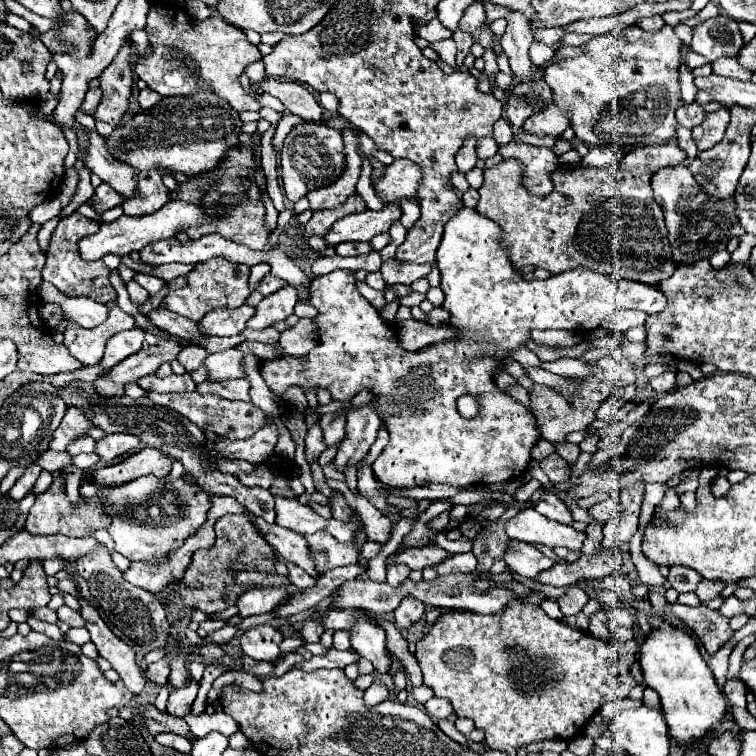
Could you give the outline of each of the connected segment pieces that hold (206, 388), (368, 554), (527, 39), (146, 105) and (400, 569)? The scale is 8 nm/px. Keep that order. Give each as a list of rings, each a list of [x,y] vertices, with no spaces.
[[[228,379],[228,381],[220,381],[220,383],[210,383],[204,381],[196,387],[198,393],[216,393],[224,399],[230,401],[250,401],[250,383],[246,379]]]
[[[366,541],[366,543],[362,545],[362,549],[360,549],[360,557],[368,561],[368,559],[376,557],[376,555],[380,553],[380,549],[382,549],[380,543],[376,543],[376,541]]]
[[[510,11],[506,15],[508,27],[502,35],[502,49],[510,59],[512,73],[518,79],[530,79],[532,75],[532,61],[528,57],[528,47],[534,41],[528,17],[522,11]]]
[[[142,89],[140,91],[140,95],[138,95],[138,105],[142,107],[142,109],[150,109],[150,107],[154,107],[158,101],[160,101],[162,97],[158,95],[158,93],[154,93],[152,89]]]
[[[388,565],[388,577],[386,581],[390,585],[400,585],[404,579],[408,579],[410,567],[408,565]]]

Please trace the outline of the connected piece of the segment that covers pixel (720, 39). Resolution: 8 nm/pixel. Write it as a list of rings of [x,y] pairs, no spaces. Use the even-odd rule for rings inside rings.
[[[718,15],[698,23],[692,27],[692,31],[692,51],[708,61],[716,61],[720,57],[738,57],[738,51],[744,45],[738,23],[728,15]]]

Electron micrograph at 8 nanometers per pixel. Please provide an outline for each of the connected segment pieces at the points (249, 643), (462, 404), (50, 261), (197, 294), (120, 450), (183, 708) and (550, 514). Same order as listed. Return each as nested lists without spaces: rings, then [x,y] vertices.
[[[258,625],[240,635],[240,647],[244,655],[256,661],[270,661],[274,663],[280,655],[282,633],[272,625]]]
[[[464,395],[457,400],[457,409],[462,417],[476,417],[479,413],[477,399],[471,395]]]
[[[74,213],[66,219],[62,219],[58,223],[58,227],[54,229],[50,243],[46,247],[46,265],[42,269],[42,277],[44,281],[50,281],[52,285],[56,285],[64,295],[68,297],[116,297],[116,291],[110,285],[110,279],[106,275],[106,265],[104,261],[92,261],[86,263],[78,257],[78,241],[88,235],[88,233],[96,233],[96,229],[100,227],[98,221],[84,217],[82,213]]]
[[[222,257],[196,265],[196,269],[192,273],[188,273],[186,277],[188,277],[188,285],[184,289],[168,291],[168,297],[164,299],[164,303],[166,303],[166,309],[170,309],[186,319],[192,319],[192,321],[200,321],[208,311],[212,311],[216,307],[230,307],[230,309],[240,307],[246,303],[246,299],[250,295],[250,287],[248,287],[250,267],[230,263]]]
[[[114,433],[114,435],[106,435],[104,439],[100,439],[96,443],[94,453],[100,457],[100,461],[114,463],[116,459],[136,451],[138,445],[140,445],[138,437],[130,437],[126,433]]]
[[[190,679],[186,683],[186,687],[182,689],[174,689],[168,697],[168,705],[166,705],[166,711],[174,717],[184,717],[186,713],[190,713],[190,707],[194,703],[194,697],[198,693],[198,685],[194,679]]]
[[[544,493],[542,499],[540,499],[540,503],[534,509],[538,509],[544,517],[554,519],[558,523],[572,525],[572,521],[574,521],[572,515],[570,515],[570,511],[568,511],[568,507],[558,497],[554,497],[554,493]]]

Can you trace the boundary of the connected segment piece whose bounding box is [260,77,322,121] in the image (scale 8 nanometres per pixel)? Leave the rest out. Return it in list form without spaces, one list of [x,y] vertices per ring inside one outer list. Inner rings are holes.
[[[266,77],[264,81],[260,81],[260,89],[264,93],[280,99],[290,113],[294,113],[302,119],[322,121],[322,107],[316,101],[316,97],[304,85]]]

